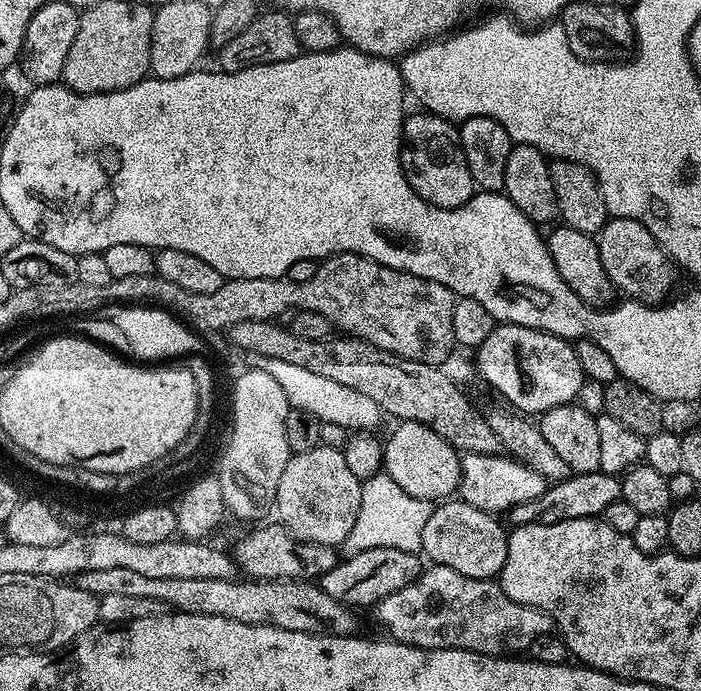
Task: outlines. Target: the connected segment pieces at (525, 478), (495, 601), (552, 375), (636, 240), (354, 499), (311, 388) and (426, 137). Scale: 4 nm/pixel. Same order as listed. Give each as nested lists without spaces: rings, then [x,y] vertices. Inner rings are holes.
[[[467,453],[460,462],[460,486],[459,499],[464,500],[470,506],[478,506],[478,510],[493,514],[507,513],[508,509],[518,506],[522,502],[530,502],[538,498],[548,489],[549,482],[544,480],[541,474],[530,469],[522,462],[515,460],[508,454],[474,454]]]
[[[429,563],[414,582],[402,586],[402,590],[386,594],[386,598],[374,605],[374,612],[377,622],[388,628],[387,635],[400,644],[426,650],[466,650],[483,656],[505,658],[527,653],[534,638],[552,632],[554,628],[552,619],[545,612],[534,606],[514,602],[514,598],[507,596],[495,579],[466,578],[466,574],[450,570],[450,566],[433,563]]]
[[[497,323],[490,330],[486,342],[475,349],[474,356],[481,378],[521,414],[539,414],[554,406],[571,404],[586,385],[575,347],[561,336],[540,328]]]
[[[613,216],[598,234],[598,243],[602,266],[617,293],[624,292],[620,294],[634,300],[643,300],[645,304],[659,304],[669,299],[668,291],[676,280],[677,269],[667,254],[657,246],[646,226],[630,218]]]
[[[321,446],[289,455],[286,470],[282,470],[282,482],[278,482],[275,515],[280,515],[279,523],[291,536],[305,544],[343,545],[358,518],[361,483],[346,466],[341,449]]]
[[[253,355],[251,367],[261,368],[286,393],[289,405],[298,410],[306,410],[306,414],[314,414],[320,422],[338,422],[338,426],[346,426],[349,430],[376,430],[379,429],[382,413],[378,402],[366,398],[366,394],[358,394],[358,390],[334,382],[331,378],[324,378],[313,371],[304,370],[300,366],[290,365],[289,362],[279,361],[278,358],[268,358]]]
[[[416,110],[413,116],[411,113],[404,122],[400,161],[406,182],[427,204],[457,208],[474,194],[470,166],[466,166],[466,154],[462,154],[460,145],[460,129],[451,120],[423,110]]]

